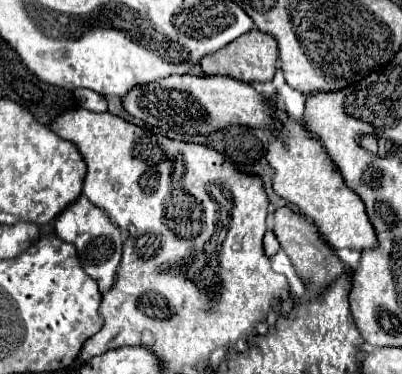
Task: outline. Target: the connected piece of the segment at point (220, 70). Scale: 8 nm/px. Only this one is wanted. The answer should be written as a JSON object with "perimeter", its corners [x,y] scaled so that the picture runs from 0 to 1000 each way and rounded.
{"perimeter":[[[624,78],[604,99],[590,99],[585,110],[575,110],[570,126],[555,126],[540,142],[510,147],[500,158],[500,179],[510,201],[570,201],[604,222],[664,222],[684,201],[689,152],[694,152],[694,136],[689,136],[684,99],[644,78]]]}

